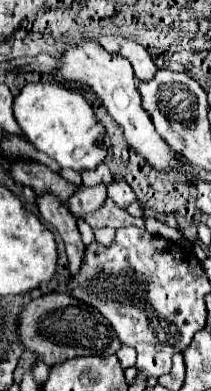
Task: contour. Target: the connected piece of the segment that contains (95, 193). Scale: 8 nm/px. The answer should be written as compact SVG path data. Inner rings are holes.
M79 185L75 189L75 193L69 197L67 205L69 209L73 211L75 217L83 217L85 213L91 213L93 209L99 209L101 207L101 201L107 197L107 191L105 191L105 185L93 185L93 187L85 187L85 185Z

